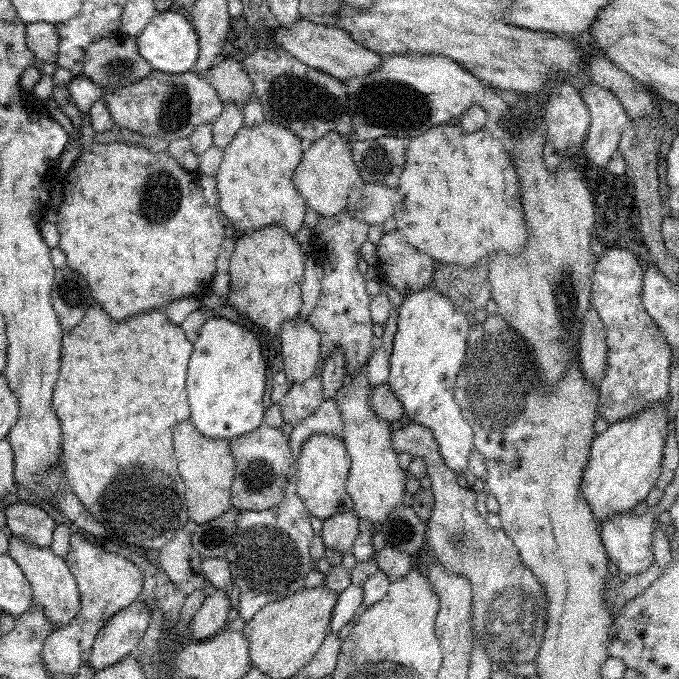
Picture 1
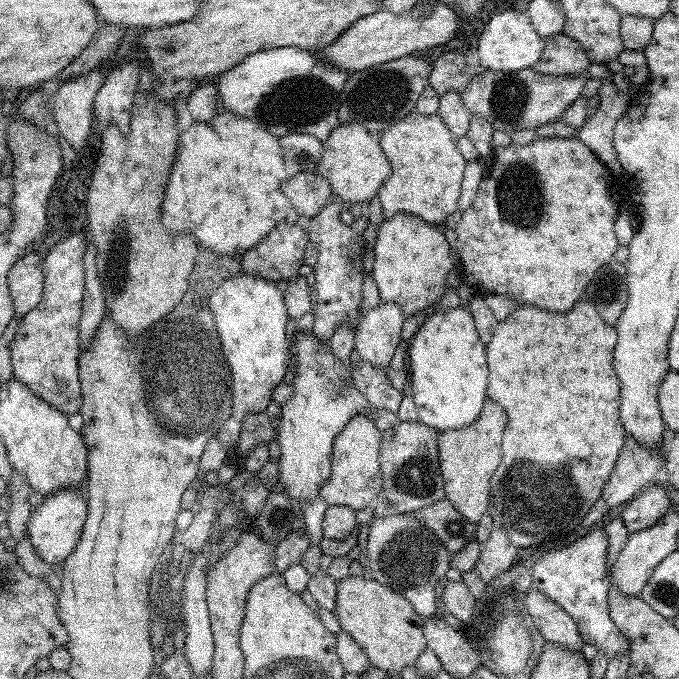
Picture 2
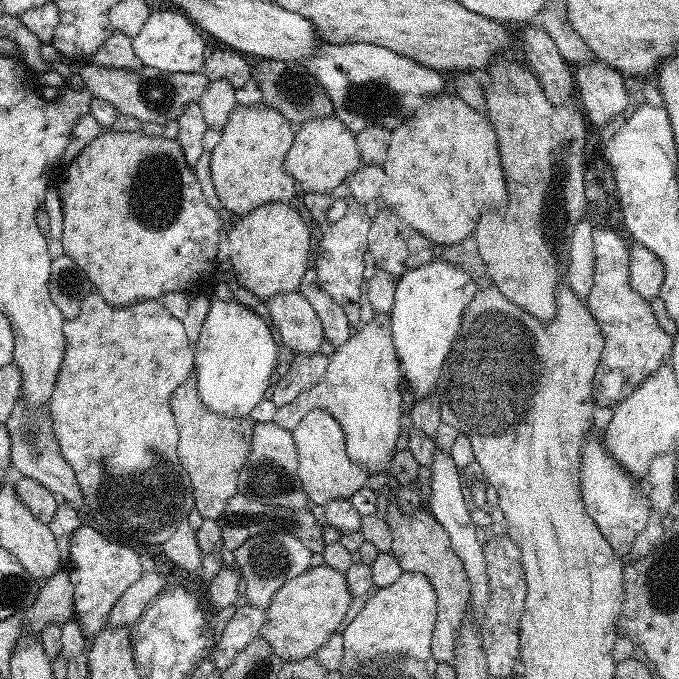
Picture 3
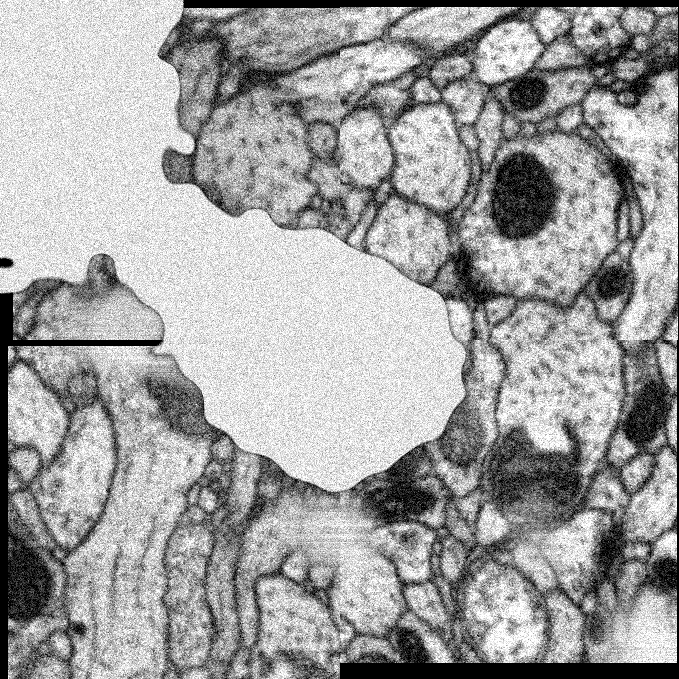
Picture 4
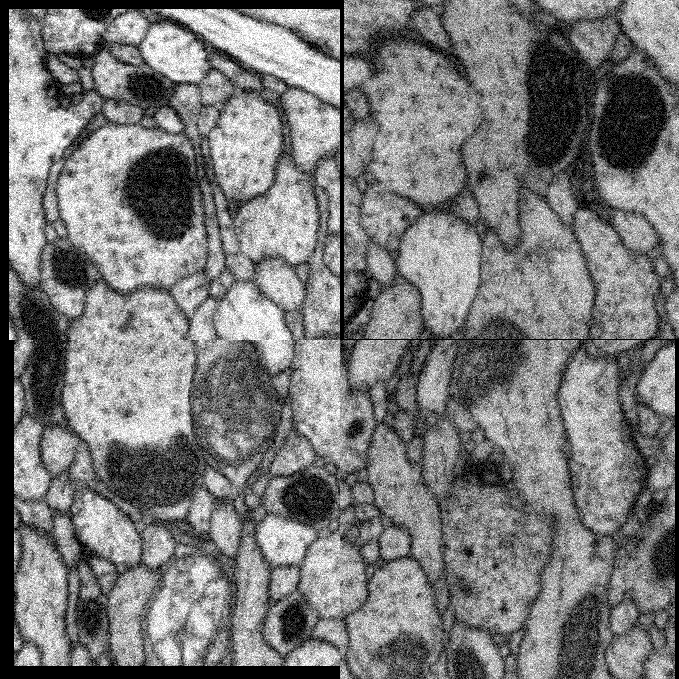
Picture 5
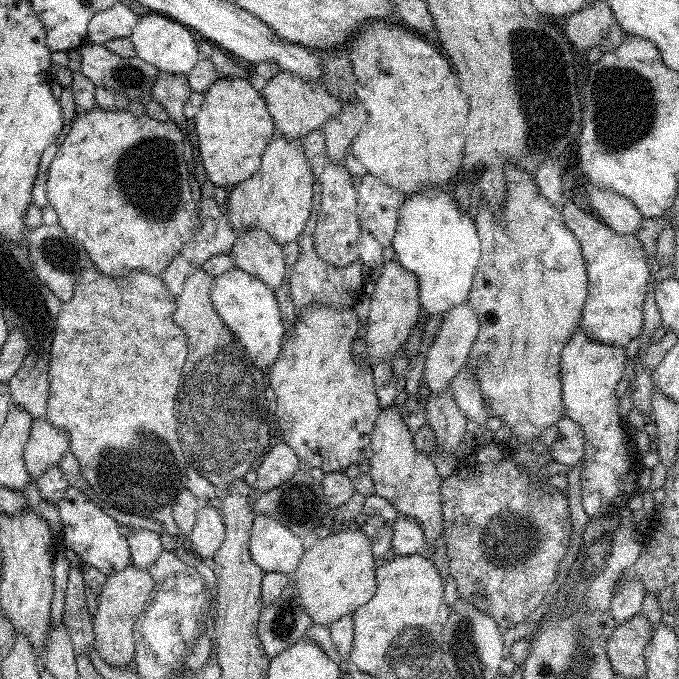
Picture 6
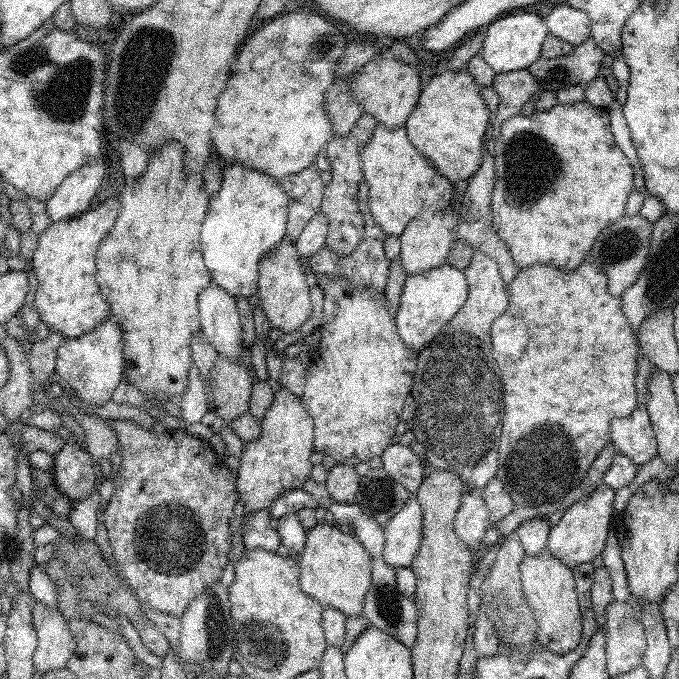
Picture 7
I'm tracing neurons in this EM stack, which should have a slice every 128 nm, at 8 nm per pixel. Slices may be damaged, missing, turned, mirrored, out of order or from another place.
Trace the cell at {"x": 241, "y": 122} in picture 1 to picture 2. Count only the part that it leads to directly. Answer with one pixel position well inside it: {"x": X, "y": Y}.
{"x": 455, "y": 116}

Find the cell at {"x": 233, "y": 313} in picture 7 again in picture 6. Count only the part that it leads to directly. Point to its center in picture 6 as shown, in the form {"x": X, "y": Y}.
{"x": 449, "y": 353}

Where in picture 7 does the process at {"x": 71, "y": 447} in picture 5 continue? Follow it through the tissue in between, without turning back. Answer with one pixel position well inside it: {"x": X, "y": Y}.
{"x": 633, "y": 436}

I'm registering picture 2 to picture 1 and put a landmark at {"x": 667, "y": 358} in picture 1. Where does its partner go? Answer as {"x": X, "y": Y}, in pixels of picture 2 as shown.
{"x": 11, "y": 358}

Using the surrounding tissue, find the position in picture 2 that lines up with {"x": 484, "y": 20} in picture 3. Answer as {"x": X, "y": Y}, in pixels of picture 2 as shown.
{"x": 194, "y": 20}

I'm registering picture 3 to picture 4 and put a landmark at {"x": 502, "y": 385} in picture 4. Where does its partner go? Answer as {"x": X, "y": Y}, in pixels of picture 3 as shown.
{"x": 174, "y": 401}

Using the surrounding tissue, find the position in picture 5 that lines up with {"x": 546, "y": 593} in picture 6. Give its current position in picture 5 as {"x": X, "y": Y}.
{"x": 542, "y": 593}

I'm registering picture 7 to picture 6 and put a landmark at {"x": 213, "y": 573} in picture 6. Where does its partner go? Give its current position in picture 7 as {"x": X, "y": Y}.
{"x": 465, "y": 573}

